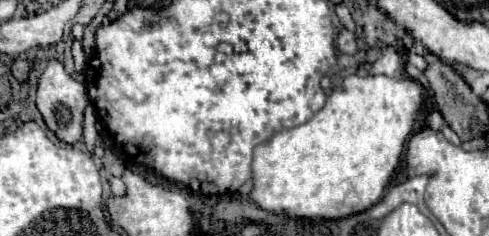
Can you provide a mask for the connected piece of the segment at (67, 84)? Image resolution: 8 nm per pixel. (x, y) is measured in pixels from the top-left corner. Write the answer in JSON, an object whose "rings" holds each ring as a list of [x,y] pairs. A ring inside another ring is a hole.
{"rings":[[[54,59],[48,61],[46,69],[42,71],[38,79],[38,91],[36,91],[36,107],[42,113],[46,125],[58,135],[58,139],[66,143],[76,143],[82,139],[82,119],[84,119],[84,109],[90,103],[86,85],[76,81],[72,75],[64,71],[62,61]]]}

